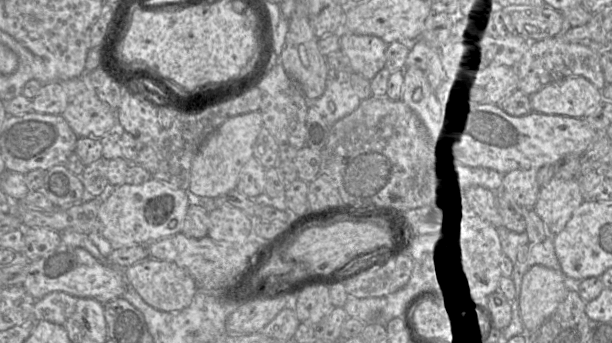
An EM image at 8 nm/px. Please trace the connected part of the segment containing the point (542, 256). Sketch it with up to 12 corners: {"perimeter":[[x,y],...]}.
{"perimeter":[[503,227],[502,252],[513,264],[515,297],[532,266],[560,269],[552,236],[530,241]]}

